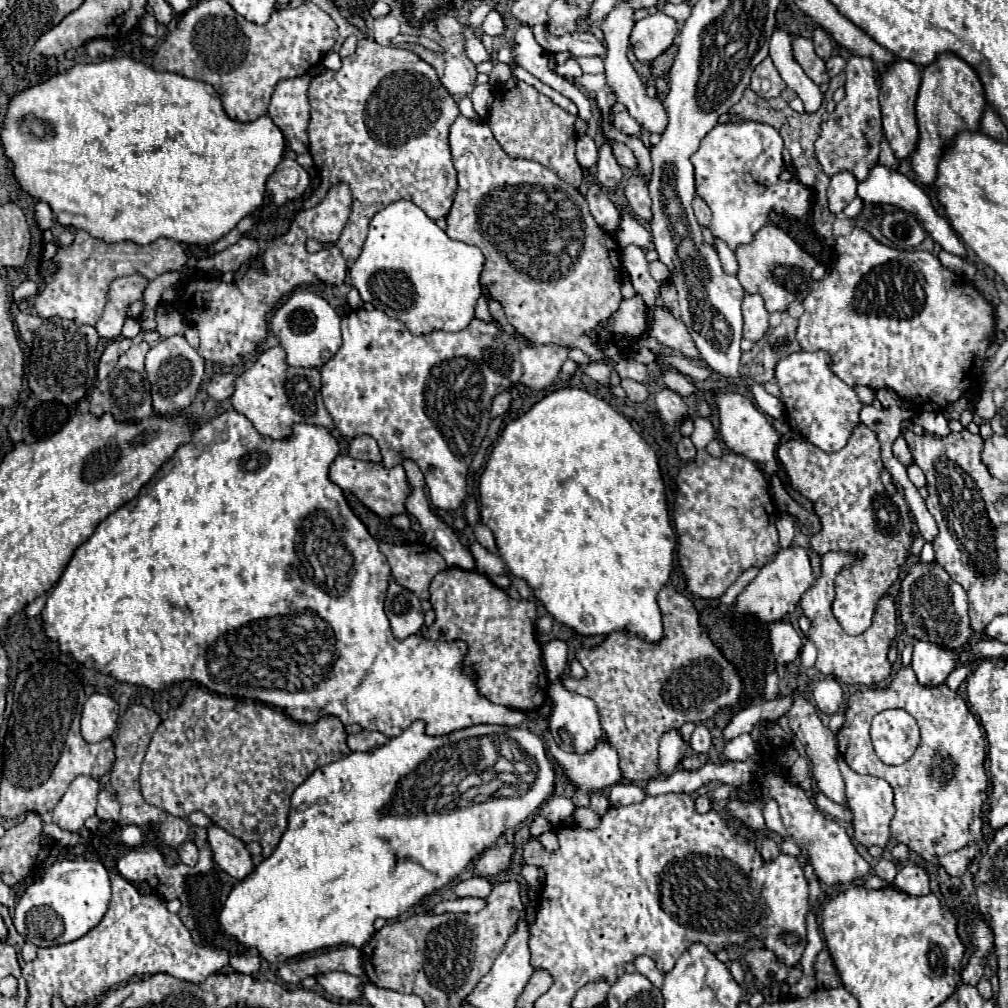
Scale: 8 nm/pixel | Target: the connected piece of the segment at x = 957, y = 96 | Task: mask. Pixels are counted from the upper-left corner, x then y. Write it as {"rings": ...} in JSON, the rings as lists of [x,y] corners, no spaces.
{"rings":[[[941,54],[933,64],[923,68],[915,106],[919,144],[911,156],[911,168],[915,170],[917,182],[921,186],[933,188],[933,180],[937,180],[937,160],[941,160],[941,148],[945,148],[945,144],[949,144],[957,132],[977,132],[985,106],[985,92],[975,70],[955,54]]]}

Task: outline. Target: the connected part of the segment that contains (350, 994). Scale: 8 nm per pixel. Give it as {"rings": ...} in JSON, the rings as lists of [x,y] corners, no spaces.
{"rings":[[[327,972],[317,976],[317,982],[325,988],[325,991],[335,998],[343,1001],[355,1001],[361,996],[359,984],[365,982],[367,978],[361,976],[361,980],[353,974],[345,974],[345,972]]]}

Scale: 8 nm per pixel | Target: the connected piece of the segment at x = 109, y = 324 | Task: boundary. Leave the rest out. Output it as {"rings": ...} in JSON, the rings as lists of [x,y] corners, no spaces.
{"rings":[[[131,274],[131,276],[123,276],[111,282],[109,286],[109,298],[103,310],[103,316],[99,318],[97,326],[99,328],[99,336],[103,338],[119,338],[121,336],[121,328],[123,322],[127,320],[127,310],[129,304],[137,302],[143,298],[143,292],[147,288],[147,278],[141,274]]]}

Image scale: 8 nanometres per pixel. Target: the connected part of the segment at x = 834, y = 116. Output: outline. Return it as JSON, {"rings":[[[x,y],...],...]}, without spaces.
{"rings":[[[851,56],[845,72],[845,98],[837,102],[837,108],[821,124],[821,132],[815,142],[815,156],[829,178],[837,172],[853,172],[855,180],[863,182],[869,176],[869,168],[873,168],[873,164],[879,164],[879,150],[883,140],[879,114],[879,86],[875,80],[873,62],[869,58]]]}

